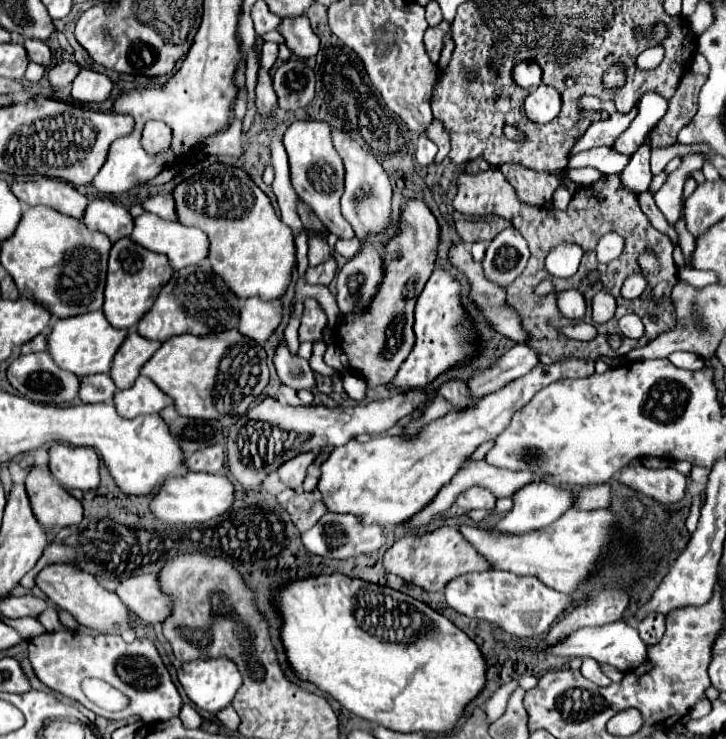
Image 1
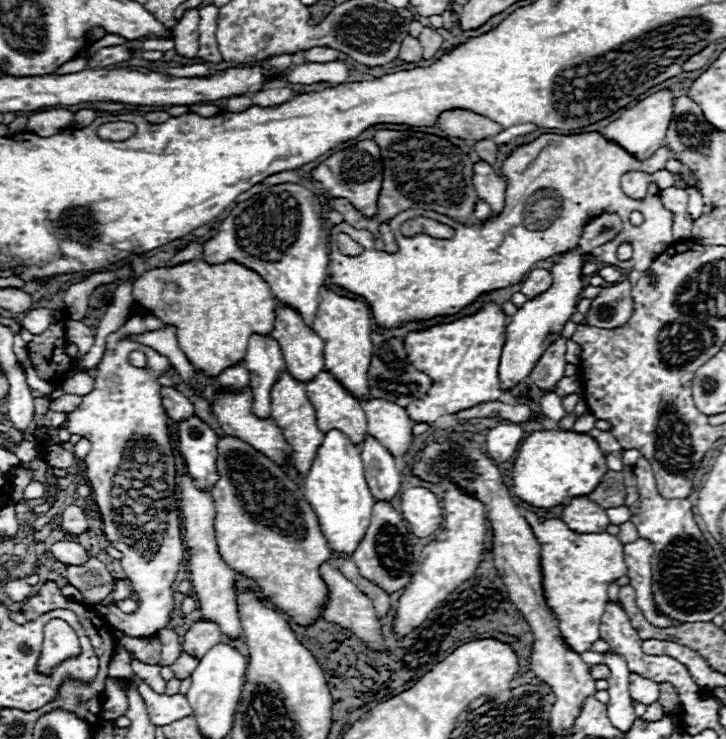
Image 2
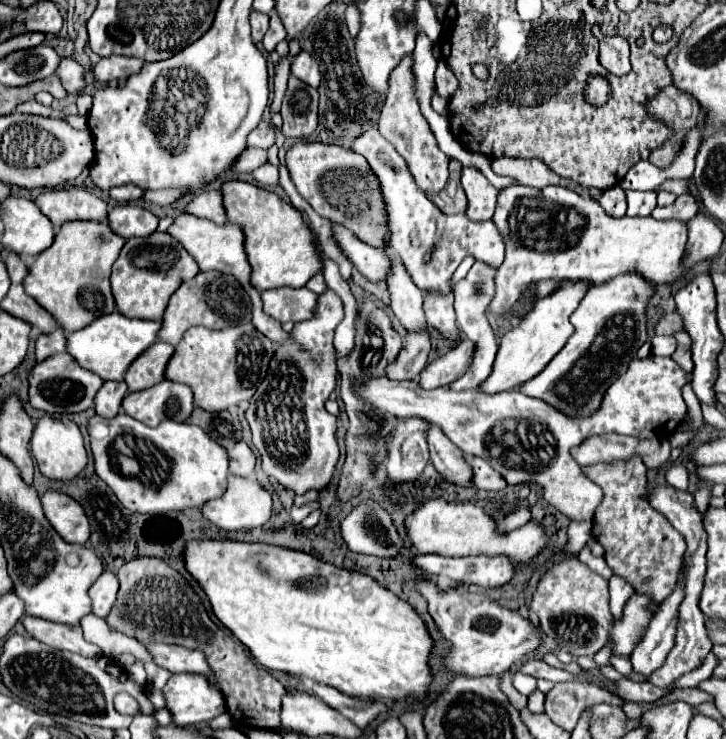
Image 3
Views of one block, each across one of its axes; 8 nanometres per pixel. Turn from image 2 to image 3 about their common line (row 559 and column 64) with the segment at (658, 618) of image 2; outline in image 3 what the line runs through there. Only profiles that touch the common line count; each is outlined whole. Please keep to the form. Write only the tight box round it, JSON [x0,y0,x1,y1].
[22,614,102,658]

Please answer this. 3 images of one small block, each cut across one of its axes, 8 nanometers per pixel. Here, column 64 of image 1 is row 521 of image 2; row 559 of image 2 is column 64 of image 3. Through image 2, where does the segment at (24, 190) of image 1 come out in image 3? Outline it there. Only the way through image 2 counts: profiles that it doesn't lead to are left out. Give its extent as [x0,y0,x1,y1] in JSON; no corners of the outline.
[34,188,106,230]

